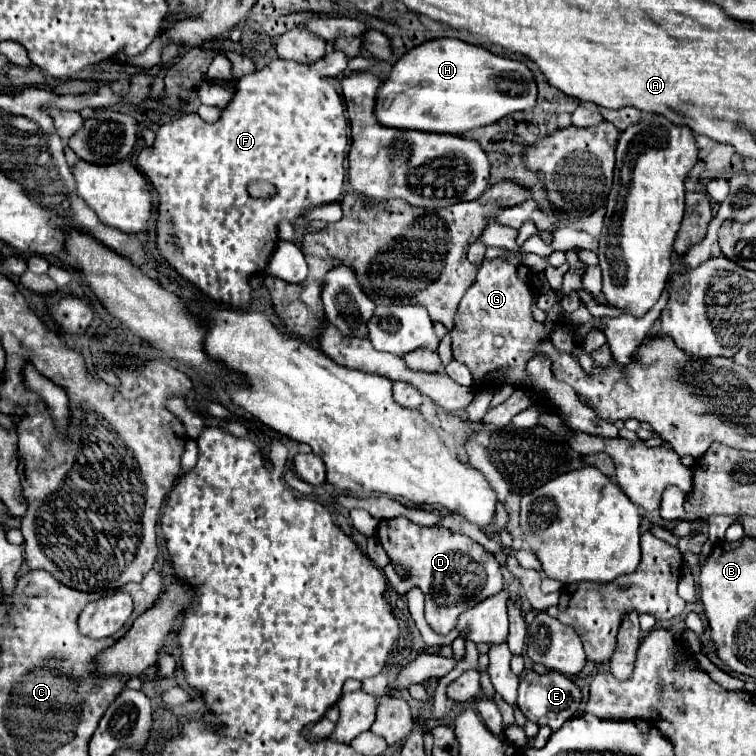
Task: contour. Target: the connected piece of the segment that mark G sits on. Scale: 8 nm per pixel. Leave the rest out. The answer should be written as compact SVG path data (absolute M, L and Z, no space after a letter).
M518 256L506 260L504 258L484 260L478 270L476 282L468 288L468 292L458 304L454 328L450 332L452 354L456 360L464 362L470 368L472 376L476 378L476 384L482 384L482 380L488 380L490 384L490 372L498 368L510 370L504 382L510 382L516 388L528 384L524 366L530 358L534 358L536 342L548 338L544 326L538 324L532 316L530 286L516 276L518 266L520 266Z

